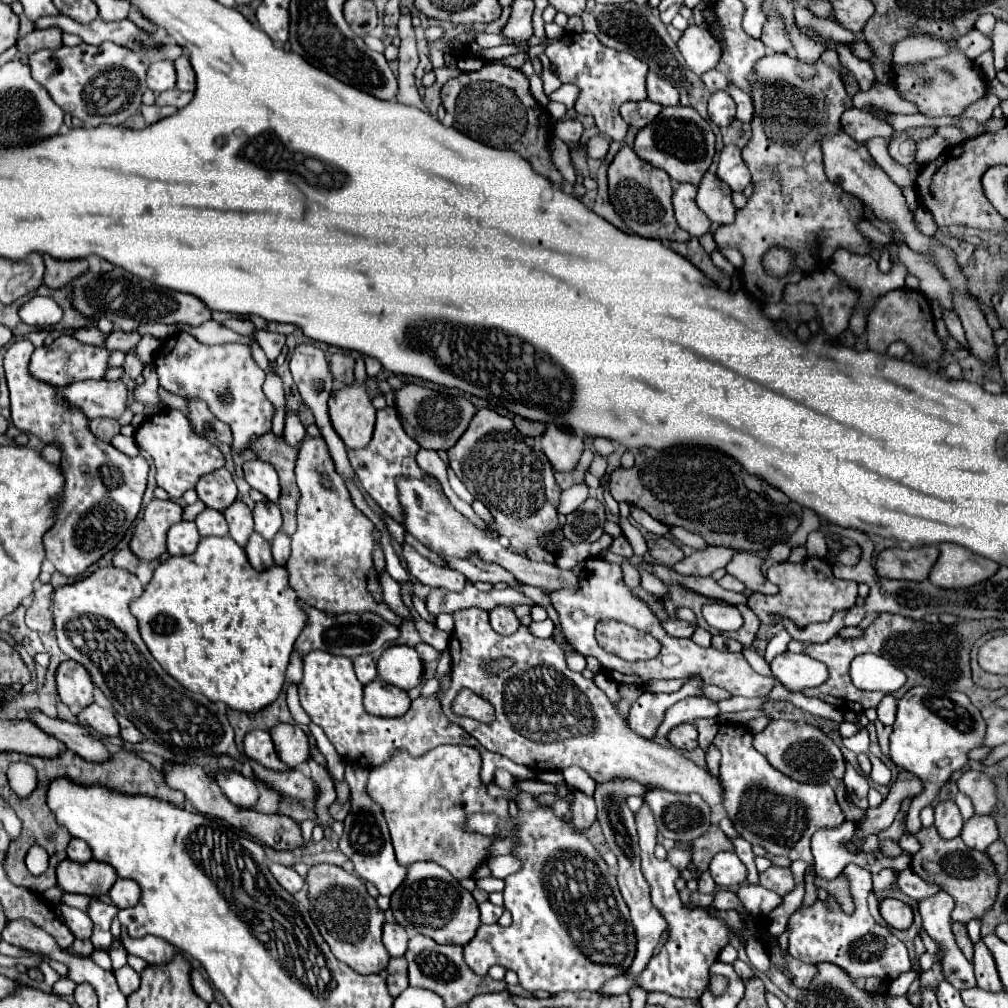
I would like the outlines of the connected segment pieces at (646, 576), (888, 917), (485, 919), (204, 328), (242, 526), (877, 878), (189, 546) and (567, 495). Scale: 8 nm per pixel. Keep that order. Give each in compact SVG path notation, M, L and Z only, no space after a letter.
M642 560L637 567L638 572L641 576L641 586L646 591L661 598L667 593L666 585L661 580L659 580L658 578L656 578L655 576L653 576L643 568L643 564L645 563L646 562Z
M883 899L879 909L887 925L893 929L909 929L913 923L911 907L899 899Z
M485 901L485 903L481 903L479 905L479 909L481 909L481 923L485 923L485 925L491 925L491 923L497 923L497 919L503 915L503 907L497 907L497 905L493 905L491 901Z
M209 321L209 323L203 323L201 327L189 327L189 325L183 325L183 331L191 333L197 341L201 343L207 343L207 345L217 345L217 343L243 343L243 345L251 345L255 343L253 337L249 335L239 335L231 329L225 329L219 325L219 321Z
M235 501L231 507L223 511L227 523L229 523L229 535L237 541L237 545L245 547L249 535L253 533L253 515L251 509L243 501Z
M885 869L885 871L877 873L877 875L873 875L873 887L875 889L885 889L885 887L889 887L893 883L893 879L895 879L893 871L891 869Z
M181 521L169 529L167 537L167 551L169 555L191 555L199 543L201 535L197 525L191 521Z
M573 485L573 487L569 487L569 489L565 489L563 493L561 493L561 503L559 503L559 513L561 515L567 515L567 513L573 513L589 495L585 495L585 487L587 485Z

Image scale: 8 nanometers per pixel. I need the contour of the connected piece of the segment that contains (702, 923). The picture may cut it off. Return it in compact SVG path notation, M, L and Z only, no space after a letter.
M643 803L643 807L635 813L635 825L637 825L637 833L639 833L639 847L641 847L641 869L645 879L651 885L651 895L653 895L653 905L663 913L663 917L669 923L669 939L667 943L661 947L659 955L653 955L651 961L647 963L647 967L639 973L639 975L619 975L609 979L603 989L599 991L599 995L603 997L611 997L611 995L623 995L627 993L631 987L641 987L647 993L659 991L659 993L667 993L671 997L689 997L689 999L699 999L709 983L709 967L717 961L719 951L727 945L727 933L729 929L725 927L725 923L721 923L721 919L717 921L715 917L709 915L707 909L687 909L681 899L679 893L675 889L675 881L677 881L677 869L667 863L667 861L659 861L653 855L655 849L655 835L657 835L657 827L655 827L655 817L653 811L649 809L647 803Z

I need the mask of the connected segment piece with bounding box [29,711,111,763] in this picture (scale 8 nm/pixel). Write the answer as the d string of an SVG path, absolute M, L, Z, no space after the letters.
M31 711L29 721L35 723L47 735L65 743L67 749L71 749L73 753L81 755L87 761L97 763L97 761L105 761L111 757L111 753L105 749L105 745L97 737L93 737L89 731L85 731L85 727L81 727L77 723L47 717L41 711Z

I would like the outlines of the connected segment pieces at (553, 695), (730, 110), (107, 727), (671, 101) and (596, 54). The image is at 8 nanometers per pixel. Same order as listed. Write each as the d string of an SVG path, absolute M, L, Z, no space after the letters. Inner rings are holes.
M477 607L457 611L453 617L455 629L449 639L453 673L451 687L443 695L441 705L445 715L469 735L477 737L485 749L505 755L535 773L561 771L577 765L587 771L597 785L611 779L633 779L645 787L661 787L677 793L697 791L711 807L721 803L719 779L685 759L679 751L633 733L627 719L617 715L617 709L607 695L591 679L585 679L565 665L563 651L553 639L533 637L523 625L511 637L497 635L489 625L489 613ZM505 657L509 657L513 665L507 671L493 675L487 669L487 663ZM461 689L471 689L491 701L497 719L485 725L455 715L451 703Z
M717 91L709 99L709 117L715 125L725 127L735 119L735 101L727 91Z
M97 703L85 707L85 709L77 715L77 719L79 719L81 725L93 727L93 729L95 729L97 733L101 733L101 735L107 735L107 737L119 735L119 723L117 723L113 711L111 711L111 709L103 709L103 707L99 707Z
M649 73L647 75L647 99L651 99L653 103L659 103L663 107L665 105L677 105L679 103L679 93L665 79L657 77L655 73Z
M565 33L561 39L545 47L545 55L557 65L561 83L573 83L579 87L579 97L573 109L579 115L591 115L605 137L623 141L629 125L621 119L619 107L625 101L645 99L645 75L649 67L629 53L605 47L593 33Z

